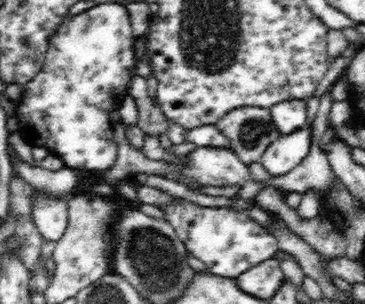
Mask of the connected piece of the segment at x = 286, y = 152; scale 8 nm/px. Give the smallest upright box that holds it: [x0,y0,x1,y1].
[260,126,312,176]

